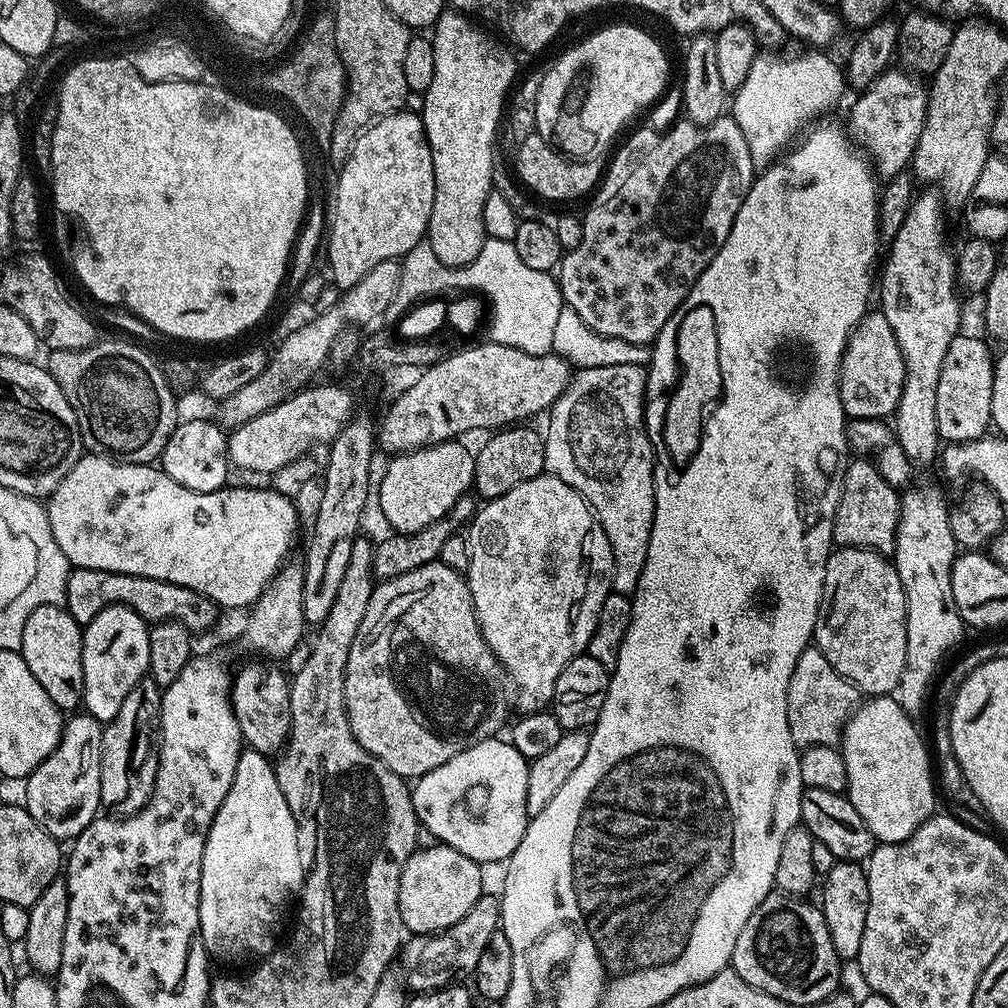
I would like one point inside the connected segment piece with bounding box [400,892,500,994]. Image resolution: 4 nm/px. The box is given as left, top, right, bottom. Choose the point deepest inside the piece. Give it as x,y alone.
431,961

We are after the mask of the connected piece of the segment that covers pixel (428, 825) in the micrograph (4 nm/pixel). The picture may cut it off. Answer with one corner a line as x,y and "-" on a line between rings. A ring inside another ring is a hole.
493,738
483,740
450,758
450,762
442,762
425,776
419,777
411,789
412,805
421,829
424,828
433,837
433,841
449,844
454,850
466,854
466,858
476,861
481,866
492,864
496,856
507,858
513,848
518,846
520,833
528,829
530,819
526,810
526,778
529,761
525,760
518,750
507,739

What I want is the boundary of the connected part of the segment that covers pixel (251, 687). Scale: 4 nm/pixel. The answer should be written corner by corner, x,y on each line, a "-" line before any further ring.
267,659
249,660
252,660
249,664
242,665
240,669
237,667
232,677
232,709
238,718
243,743
272,758
283,749
292,729
290,680
287,680
289,677
283,667

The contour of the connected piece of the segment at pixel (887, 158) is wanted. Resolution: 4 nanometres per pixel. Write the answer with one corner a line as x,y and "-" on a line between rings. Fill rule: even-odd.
892,66
857,96
860,97
853,102
846,123
853,141
862,146
877,177
887,178
905,171
911,165
918,138
922,138
922,126
926,126
928,88
925,81
903,67

